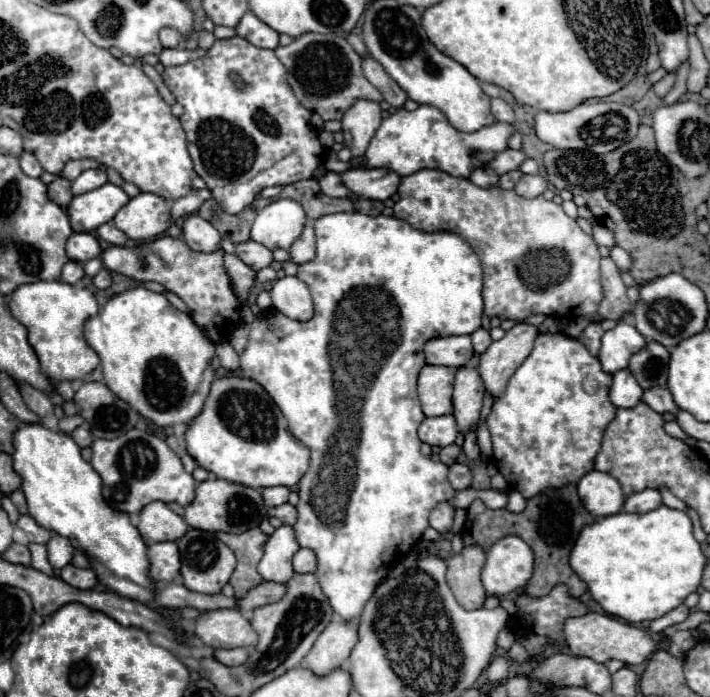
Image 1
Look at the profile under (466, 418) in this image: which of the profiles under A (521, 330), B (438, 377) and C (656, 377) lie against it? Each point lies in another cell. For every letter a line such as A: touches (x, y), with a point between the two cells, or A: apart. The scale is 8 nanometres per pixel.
A: touches (481, 379)
B: touches (452, 392)
C: apart

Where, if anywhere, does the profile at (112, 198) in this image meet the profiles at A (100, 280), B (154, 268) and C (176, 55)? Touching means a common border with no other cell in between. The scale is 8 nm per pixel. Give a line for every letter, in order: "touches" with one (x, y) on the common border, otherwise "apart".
A: apart
B: apart
C: apart

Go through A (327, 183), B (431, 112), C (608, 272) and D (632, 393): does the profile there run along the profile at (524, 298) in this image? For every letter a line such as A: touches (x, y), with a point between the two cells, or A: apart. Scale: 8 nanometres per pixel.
A: apart
B: touches (438, 170)
C: touches (601, 285)
D: apart

